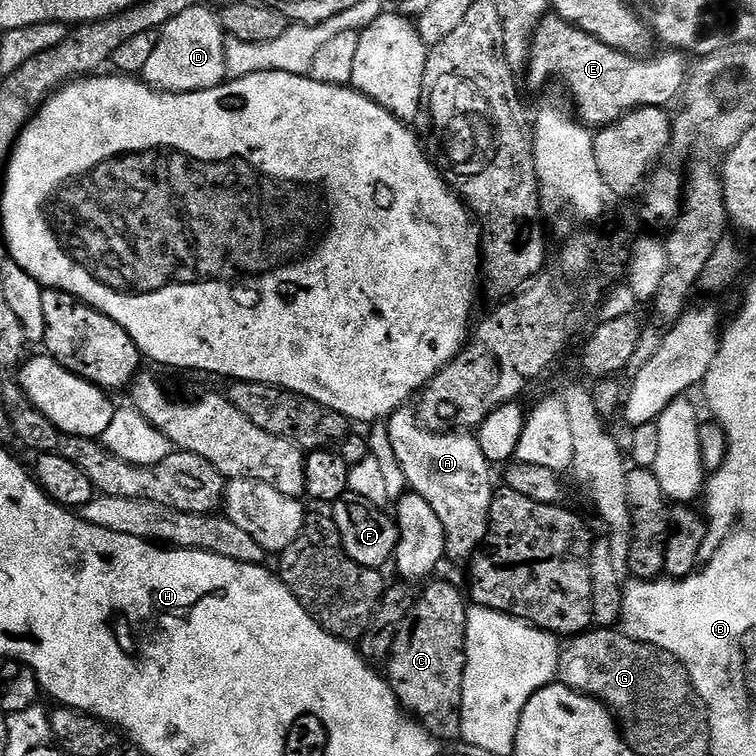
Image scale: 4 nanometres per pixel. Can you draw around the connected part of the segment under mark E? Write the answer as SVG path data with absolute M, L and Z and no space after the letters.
M548 14L532 35L526 73L529 82L540 88L560 72L569 94L576 99L575 115L585 125L607 126L621 120L634 108L664 108L675 96L677 99L683 93L690 75L690 64L684 61L683 51L667 51L651 58L628 56L570 26L561 16Z

